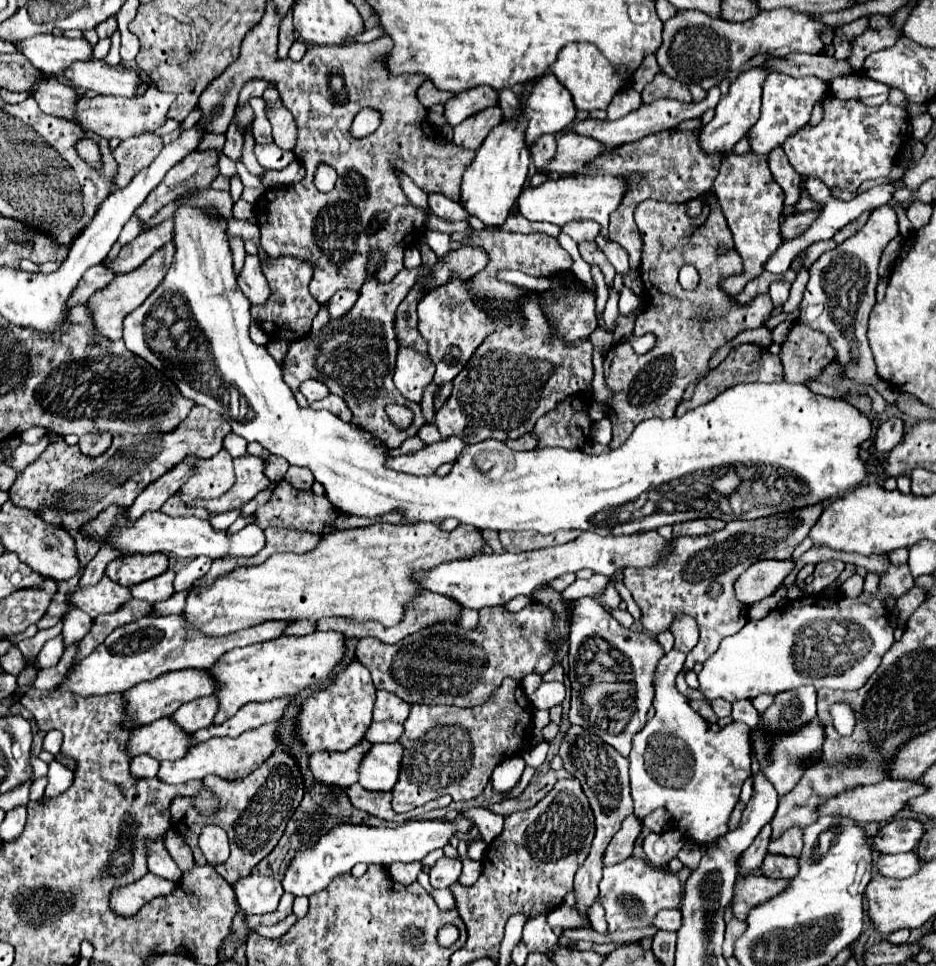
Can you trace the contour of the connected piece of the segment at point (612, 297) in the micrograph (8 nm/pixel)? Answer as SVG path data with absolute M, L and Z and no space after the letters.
M611 290L611 294L609 294L609 297L603 312L604 321L610 329L614 328L613 324L619 317L618 302L619 302L619 294L617 294L615 290Z

